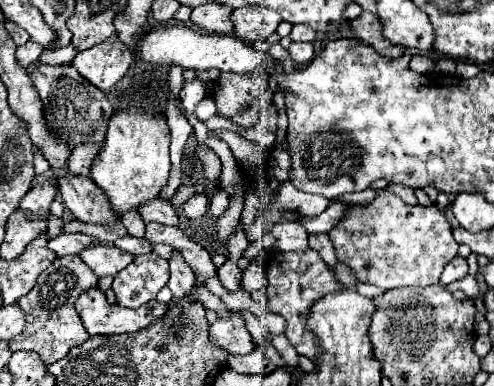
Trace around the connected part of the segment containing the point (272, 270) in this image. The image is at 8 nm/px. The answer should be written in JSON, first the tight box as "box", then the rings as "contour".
{"box":[267,248,339,360],"contour":[[[307,248],[305,252],[275,252],[275,260],[267,266],[267,280],[269,280],[269,286],[267,286],[269,310],[285,318],[287,338],[291,346],[297,350],[297,354],[307,356],[309,360],[315,360],[319,344],[317,344],[317,338],[305,328],[305,314],[319,296],[339,288],[337,280],[333,278],[331,270],[323,262],[321,254],[313,248]]]}

